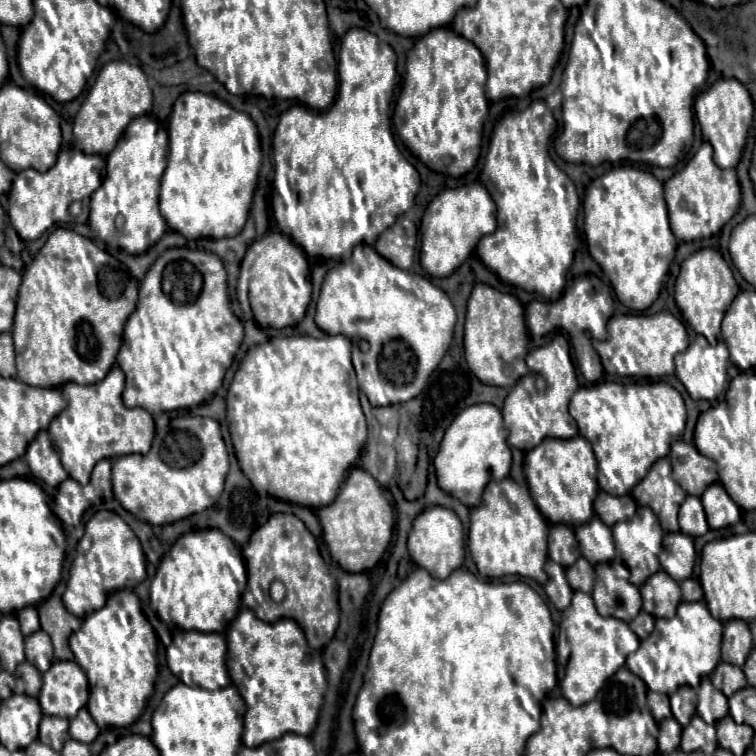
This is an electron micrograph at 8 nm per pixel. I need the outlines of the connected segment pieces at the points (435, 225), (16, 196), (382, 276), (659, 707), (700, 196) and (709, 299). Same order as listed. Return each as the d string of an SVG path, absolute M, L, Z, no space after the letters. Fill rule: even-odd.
M466 184L460 188L442 190L424 210L422 216L422 242L420 242L420 264L434 276L442 278L452 274L476 248L476 242L484 234L496 230L496 204L488 198L488 190L482 184Z
M64 146L58 152L56 164L46 170L22 170L18 172L16 180L10 189L10 208L8 216L14 230L22 240L36 240L54 224L72 224L72 222L86 222L88 220L88 202L90 196L100 188L102 174L104 174L104 156L84 154L74 146ZM72 202L82 202L82 214L78 218L70 216L68 206Z
M360 244L356 246L356 262L348 260L328 270L316 304L316 326L326 334L348 336L356 352L362 352L358 350L362 340L368 342L368 358L360 356L360 362L354 362L360 390L368 396L372 406L390 406L408 402L424 390L430 374L436 370L442 356L452 344L456 310L448 294L442 288L436 288L428 278L408 270L400 270L386 258L382 258L374 248Z
M650 692L650 694L648 694L648 706L650 706L650 712L652 712L652 716L654 716L656 720L664 720L664 718L670 718L670 716L672 716L666 694Z
M704 142L690 162L664 182L670 228L678 240L698 240L716 234L740 208L740 186L736 170L720 170L712 160L712 146Z
M702 248L690 254L682 264L680 264L680 274L676 278L676 304L682 312L682 318L702 336L706 336L708 342L716 344L720 342L720 322L724 316L724 310L730 306L732 298L738 294L738 284L734 280L734 274L722 254L714 248Z

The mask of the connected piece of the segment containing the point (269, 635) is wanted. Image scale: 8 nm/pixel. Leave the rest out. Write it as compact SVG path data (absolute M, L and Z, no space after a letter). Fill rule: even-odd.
M242 610L232 622L226 642L230 680L248 706L242 742L252 748L286 732L310 736L326 692L326 672L320 652L308 646L302 628L294 620L268 624L258 620L252 610Z

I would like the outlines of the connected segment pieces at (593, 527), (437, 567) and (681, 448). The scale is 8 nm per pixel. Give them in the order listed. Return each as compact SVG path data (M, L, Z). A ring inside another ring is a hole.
M594 516L590 522L576 526L574 532L580 544L580 552L584 558L588 558L588 562L600 564L614 558L612 530L598 516Z
M428 506L422 510L412 524L412 532L408 536L408 552L418 566L430 572L430 576L440 580L448 578L450 572L460 568L464 560L464 528L456 512L444 506Z
M676 440L668 460L672 462L672 474L676 474L676 482L680 482L686 494L702 496L702 492L718 480L716 464L708 456L700 454L694 444Z

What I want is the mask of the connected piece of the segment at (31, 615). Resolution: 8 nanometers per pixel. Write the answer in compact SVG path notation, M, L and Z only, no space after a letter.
M28 606L28 608L20 610L20 612L16 614L16 618L18 618L18 622L20 622L20 630L22 630L22 634L24 634L24 636L30 636L32 632L40 630L38 612L36 612L36 608L34 608L34 606Z

